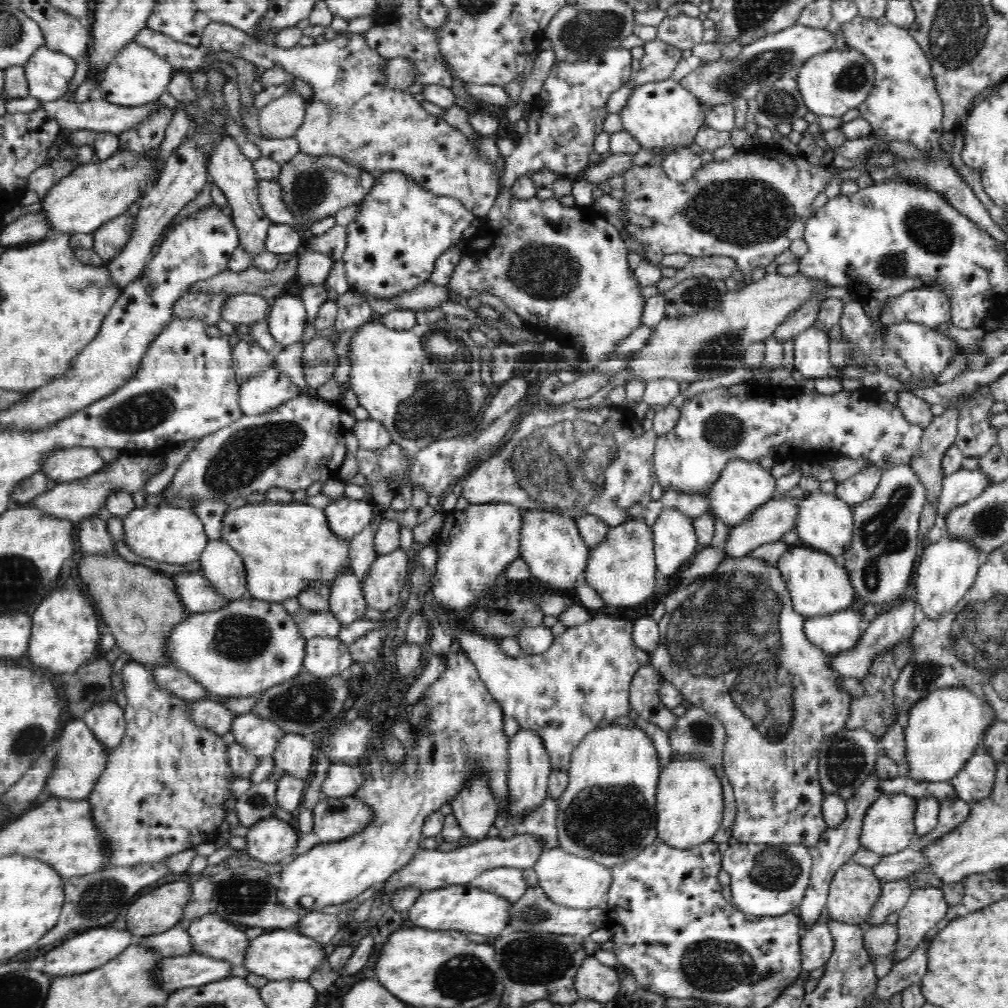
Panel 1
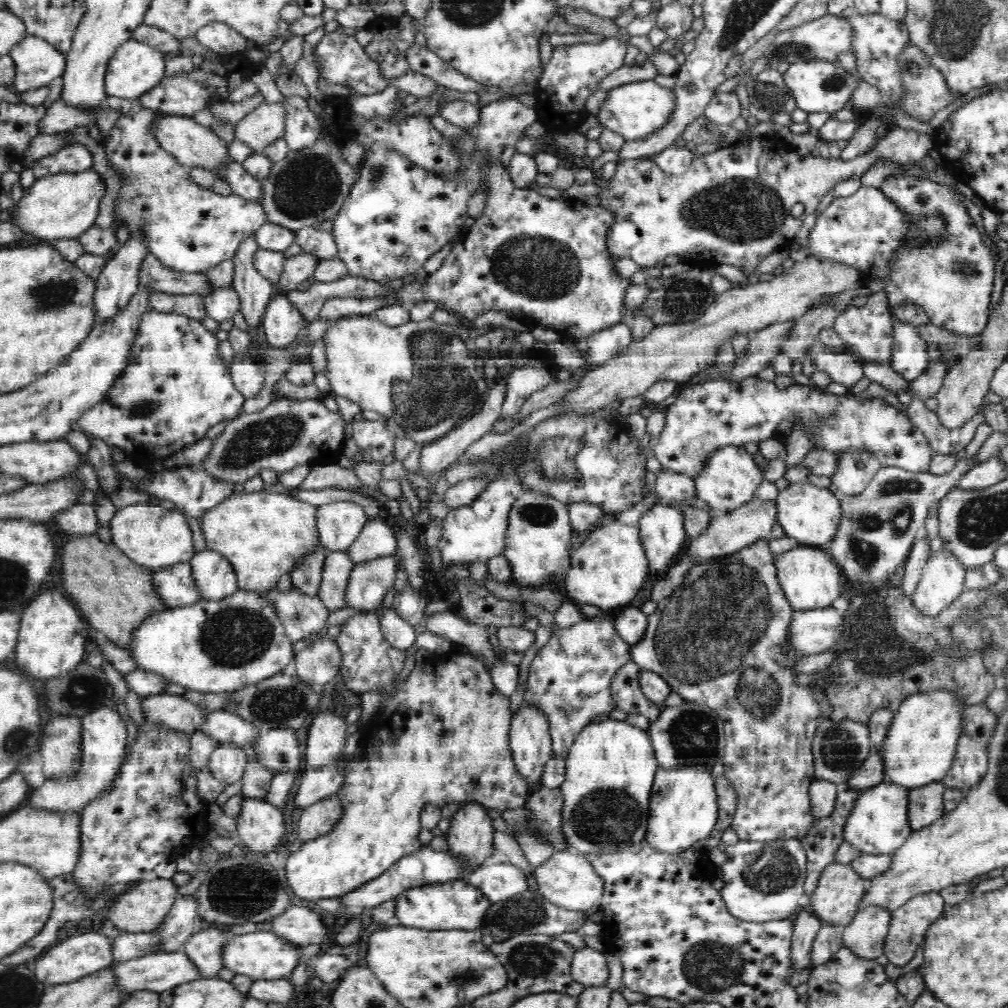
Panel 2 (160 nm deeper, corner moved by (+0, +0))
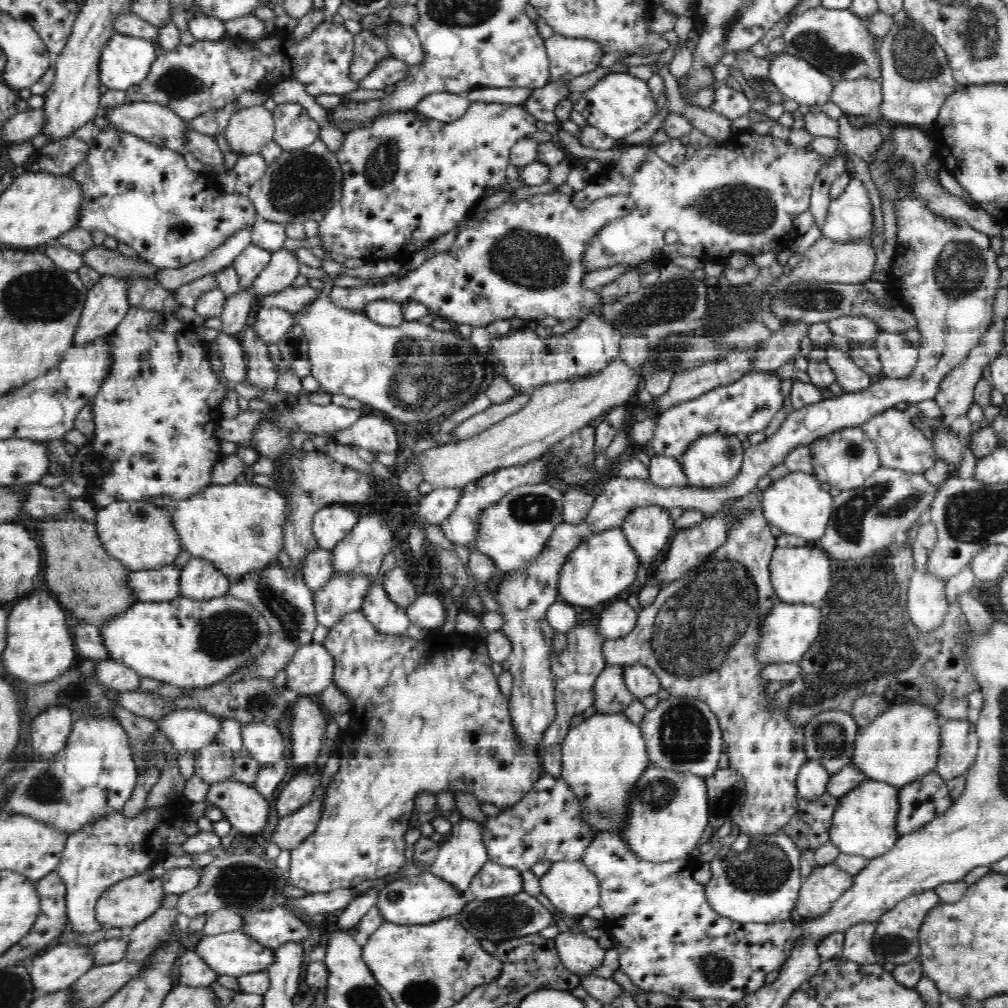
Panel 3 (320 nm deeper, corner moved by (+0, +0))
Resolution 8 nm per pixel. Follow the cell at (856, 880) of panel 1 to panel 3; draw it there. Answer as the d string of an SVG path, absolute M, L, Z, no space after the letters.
M833 862L817 866L803 879L796 914L810 919L824 916L841 898L841 894L853 886L853 882L853 875Z

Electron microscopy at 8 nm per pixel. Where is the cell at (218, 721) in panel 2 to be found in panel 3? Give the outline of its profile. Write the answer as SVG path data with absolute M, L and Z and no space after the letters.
M178 709L157 722L157 732L166 736L177 752L196 752L216 738L222 728L222 721L222 718L199 709Z

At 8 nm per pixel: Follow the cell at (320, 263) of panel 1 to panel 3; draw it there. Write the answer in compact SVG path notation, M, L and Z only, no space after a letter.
M285 249L272 251L271 261L258 273L251 284L255 294L267 295L292 287L299 274L300 260Z

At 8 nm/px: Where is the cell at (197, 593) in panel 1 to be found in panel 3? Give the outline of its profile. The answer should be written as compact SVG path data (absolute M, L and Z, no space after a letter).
M174 564L159 569L133 571L128 578L136 600L140 602L164 602L180 597L180 571Z

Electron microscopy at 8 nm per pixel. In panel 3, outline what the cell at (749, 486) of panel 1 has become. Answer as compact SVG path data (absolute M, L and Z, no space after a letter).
M710 435L698 438L684 456L681 465L690 485L702 490L726 490L740 474L745 450L736 437Z

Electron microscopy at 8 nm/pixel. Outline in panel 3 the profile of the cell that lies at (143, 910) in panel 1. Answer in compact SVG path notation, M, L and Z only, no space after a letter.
M152 871L150 873L139 874L136 877L128 877L124 881L118 881L112 886L95 906L95 917L104 928L132 928L146 920L148 916L154 914L162 905L165 896L164 883L156 878Z

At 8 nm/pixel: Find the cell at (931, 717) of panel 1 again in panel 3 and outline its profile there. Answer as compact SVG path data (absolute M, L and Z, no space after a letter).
M920 701L904 702L901 705L889 706L889 710L878 718L874 718L866 728L858 730L853 740L851 766L865 774L868 779L887 782L891 786L901 788L913 782L920 781L922 776L933 772L940 760L942 746L943 724L945 720L938 715L935 708Z

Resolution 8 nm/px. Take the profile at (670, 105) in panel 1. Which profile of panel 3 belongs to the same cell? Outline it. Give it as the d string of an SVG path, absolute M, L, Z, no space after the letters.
M612 73L585 90L584 96L573 104L573 109L582 114L590 126L598 127L610 138L621 140L650 120L654 106L656 102L650 98L645 80L630 73Z

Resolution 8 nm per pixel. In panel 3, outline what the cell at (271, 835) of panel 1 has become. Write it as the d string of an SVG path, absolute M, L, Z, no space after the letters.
M233 778L210 784L206 802L218 807L231 826L245 834L256 834L266 828L270 804L253 787Z

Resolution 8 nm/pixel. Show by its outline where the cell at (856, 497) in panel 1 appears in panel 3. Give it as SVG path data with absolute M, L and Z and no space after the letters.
M861 426L840 429L807 444L813 459L813 474L820 482L828 482L842 490L862 486L869 476L880 468L879 455L875 444L866 436Z

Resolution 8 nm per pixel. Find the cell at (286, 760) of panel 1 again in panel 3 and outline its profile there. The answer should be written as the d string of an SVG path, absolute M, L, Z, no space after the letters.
M248 722L241 724L243 749L261 765L271 765L288 758L288 742L276 724Z

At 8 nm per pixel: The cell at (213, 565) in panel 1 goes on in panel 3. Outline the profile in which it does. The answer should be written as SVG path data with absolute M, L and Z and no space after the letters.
M191 557L181 567L179 594L184 598L208 600L223 597L232 586L228 575L206 558Z

